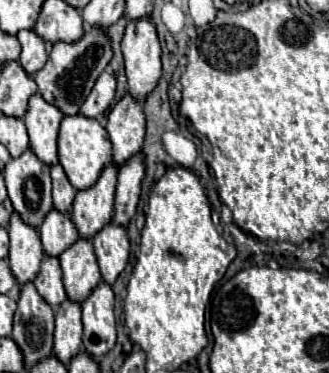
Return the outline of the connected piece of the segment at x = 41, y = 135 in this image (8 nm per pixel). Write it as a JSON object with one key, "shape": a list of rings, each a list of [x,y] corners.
{"shape":[[[41,94],[29,98],[27,114],[23,116],[29,132],[29,146],[45,164],[57,162],[57,132],[63,114],[55,104],[43,100]]]}

